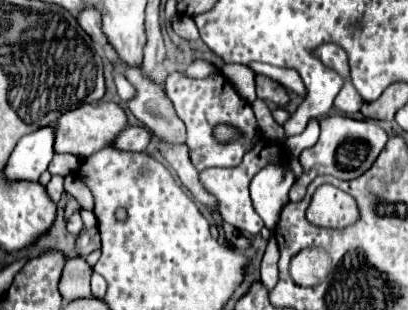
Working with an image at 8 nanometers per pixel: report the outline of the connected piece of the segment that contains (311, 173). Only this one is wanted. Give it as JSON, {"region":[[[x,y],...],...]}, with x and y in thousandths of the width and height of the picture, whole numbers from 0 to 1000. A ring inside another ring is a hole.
{"region":[[[811,368],[811,374],[792,374],[782,394],[787,394],[782,458],[762,477],[748,477],[733,503],[733,523],[743,535],[743,568],[711,610],[711,652],[743,645],[752,594],[782,561],[811,561],[831,581],[880,574],[890,555],[900,555],[914,535],[914,523],[924,516],[924,503],[934,497],[934,484],[949,465],[949,426],[939,413],[929,413],[924,400],[900,394],[900,387],[870,387],[855,374]]]}

